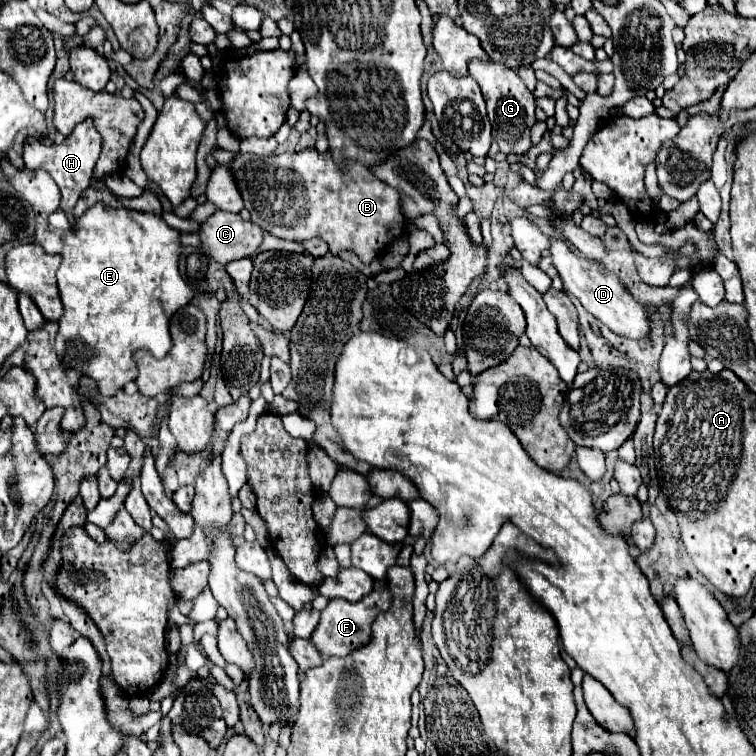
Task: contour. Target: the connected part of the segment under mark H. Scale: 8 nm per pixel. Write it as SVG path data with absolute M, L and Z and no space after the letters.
M84 121L80 125L76 125L76 129L62 141L62 143L52 143L52 145L44 145L40 139L36 137L28 137L26 143L24 143L24 165L28 169L46 169L52 179L56 181L56 185L60 187L62 191L62 203L60 203L60 209L66 213L68 221L72 223L74 221L74 205L78 201L78 197L82 195L84 189L90 187L90 181L92 181L92 169L98 161L98 155L100 155L100 149L102 149L102 137L98 135L98 131L94 129L92 121Z

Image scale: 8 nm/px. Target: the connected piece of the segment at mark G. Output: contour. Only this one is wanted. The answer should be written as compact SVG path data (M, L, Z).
M472 61L470 63L470 75L476 79L476 83L482 89L486 109L488 109L488 119L492 123L492 137L498 143L502 153L516 153L516 155L526 155L528 149L532 147L532 137L530 131L536 123L534 109L536 109L536 99L524 85L524 81L518 77L516 71L496 65L492 61Z

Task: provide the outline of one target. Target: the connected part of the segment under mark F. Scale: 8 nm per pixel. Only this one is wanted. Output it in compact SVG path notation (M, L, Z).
M382 585L378 589L374 589L370 595L362 597L358 603L350 603L346 599L332 599L328 603L328 607L322 611L322 619L320 625L316 627L314 635L312 635L312 643L316 645L316 649L324 655L324 657L346 657L350 651L356 651L360 647L364 647L370 639L372 639L372 621L376 619L376 615L382 611L382 601L386 603L388 599L382 597L390 597L388 595L388 585Z

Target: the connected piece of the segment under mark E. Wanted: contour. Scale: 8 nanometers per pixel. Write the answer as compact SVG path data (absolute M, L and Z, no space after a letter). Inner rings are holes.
M104 203L88 209L76 221L72 235L66 235L62 265L56 273L60 297L64 303L64 315L58 321L60 329L56 335L56 349L62 357L62 363L94 379L98 383L98 391L104 397L112 397L124 387L124 383L138 377L134 363L134 353L138 349L148 349L159 359L168 355L172 347L170 319L196 295L178 269L182 255L180 249L180 231L172 229L162 219L162 215L132 211L126 207L108 207Z

